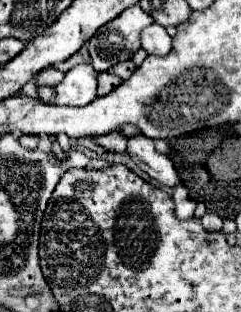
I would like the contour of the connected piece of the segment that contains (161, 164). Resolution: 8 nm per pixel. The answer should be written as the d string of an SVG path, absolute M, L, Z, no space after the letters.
M137 135L129 139L129 147L127 153L131 155L131 159L155 181L159 181L165 187L177 187L181 185L181 179L171 163L171 159L167 155L161 155L155 151L153 139L145 137L145 135Z

